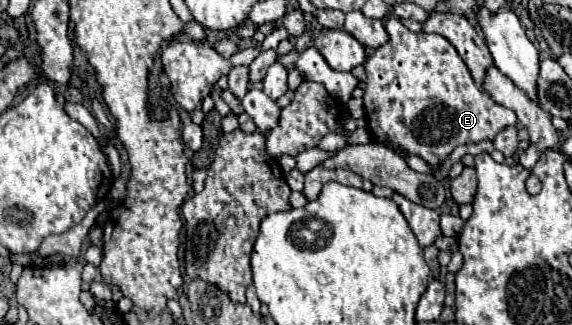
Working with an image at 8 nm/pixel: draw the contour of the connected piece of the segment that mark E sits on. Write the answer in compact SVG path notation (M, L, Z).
M391 16L385 24L389 32L389 42L377 48L365 62L365 118L373 138L389 138L391 144L403 148L407 154L421 156L427 164L437 166L447 154L451 154L459 144L493 140L503 128L515 126L517 116L513 110L491 100L489 94L481 92L465 62L453 48L453 44L439 34L415 34L403 26L397 16Z

